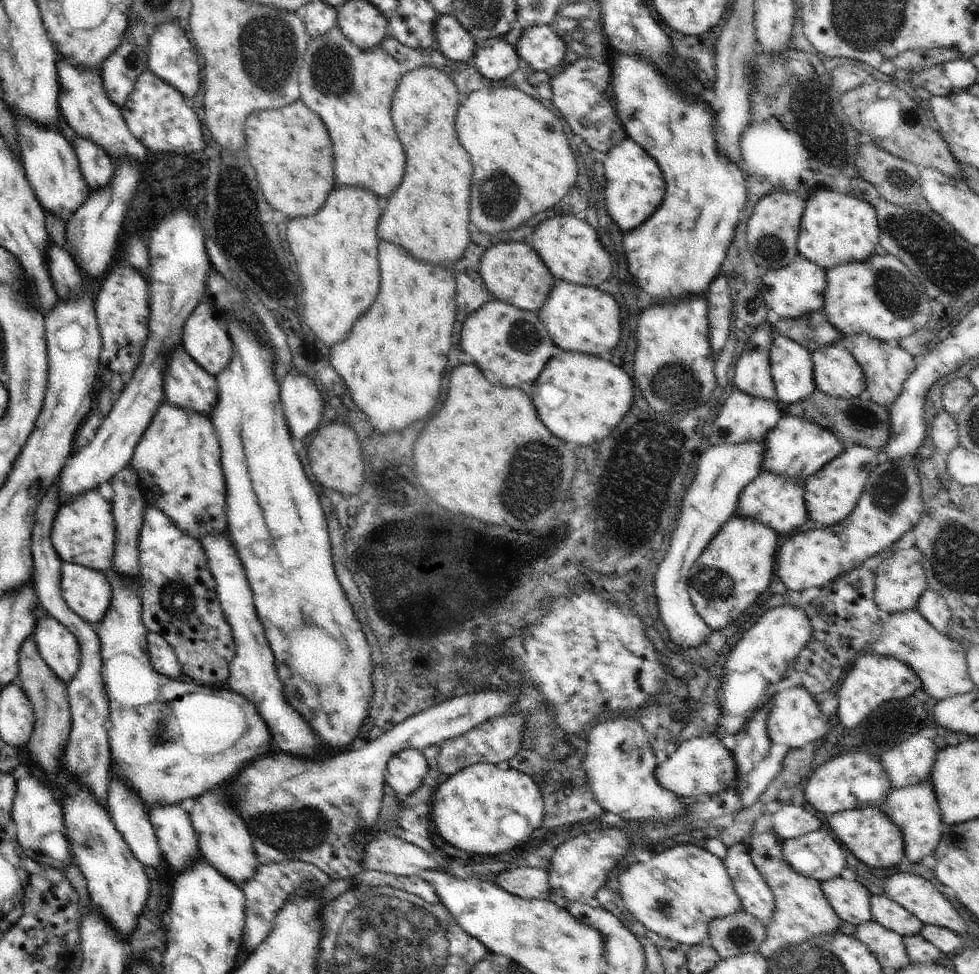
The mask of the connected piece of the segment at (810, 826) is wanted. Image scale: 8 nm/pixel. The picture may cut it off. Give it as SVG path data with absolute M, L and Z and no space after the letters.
M784 804L772 815L772 832L780 840L804 836L822 827L822 822L802 806Z

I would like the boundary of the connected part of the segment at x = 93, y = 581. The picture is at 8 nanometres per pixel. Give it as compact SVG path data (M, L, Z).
M63 562L61 573L64 602L82 620L97 626L112 602L112 586L105 573L68 562Z

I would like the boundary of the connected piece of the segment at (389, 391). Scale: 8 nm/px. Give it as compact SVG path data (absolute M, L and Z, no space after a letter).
M380 242L380 294L372 308L354 324L350 336L332 347L332 368L346 382L352 400L364 412L370 426L380 434L402 432L410 424L426 418L438 402L440 382L448 364L448 352L452 346L452 326L456 316L456 280L450 270L424 264L408 256L402 248Z

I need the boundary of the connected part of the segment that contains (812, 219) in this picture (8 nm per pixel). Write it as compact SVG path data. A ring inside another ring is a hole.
M816 190L808 198L806 210L802 214L797 249L804 258L827 271L835 266L866 262L872 258L879 243L879 234L877 212L871 204L854 198L853 194Z

